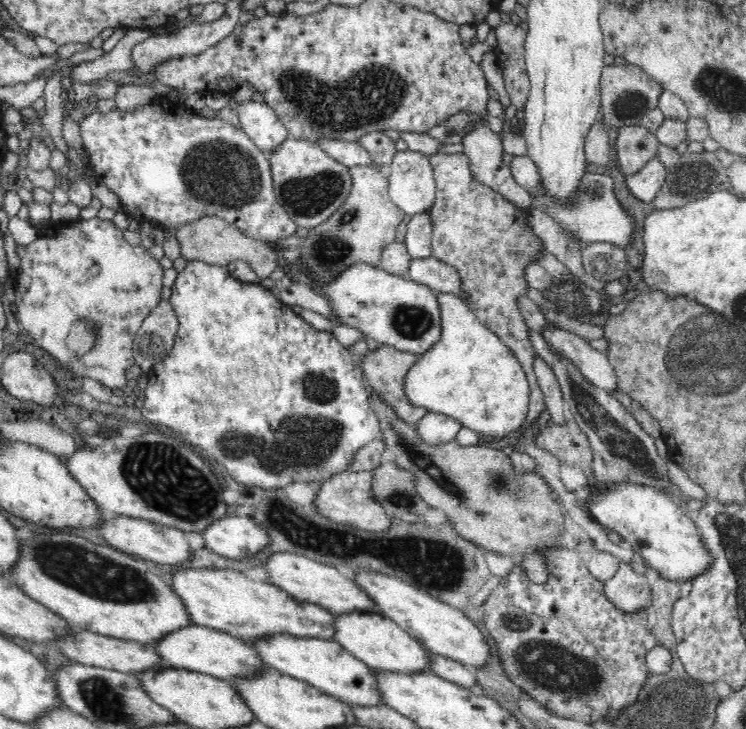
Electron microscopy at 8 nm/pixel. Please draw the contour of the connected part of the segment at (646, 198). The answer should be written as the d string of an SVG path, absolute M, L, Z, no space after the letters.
M654 158L646 162L638 172L626 174L625 182L638 200L642 200L646 205L652 204L658 190L666 181L668 171L669 168L662 161Z

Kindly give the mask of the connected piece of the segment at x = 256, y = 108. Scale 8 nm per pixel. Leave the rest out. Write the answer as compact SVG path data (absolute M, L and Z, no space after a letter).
M243 102L239 104L236 111L240 128L266 154L272 154L285 142L288 136L286 127L282 126L278 114L275 114L266 103Z

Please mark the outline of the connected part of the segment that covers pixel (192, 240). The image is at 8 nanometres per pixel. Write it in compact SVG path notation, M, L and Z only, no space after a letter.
M204 216L186 224L176 226L180 256L188 261L201 260L213 265L227 266L232 260L246 260L250 268L260 279L268 278L278 265L276 252L266 246L261 240L245 236L233 224L218 218L217 216Z

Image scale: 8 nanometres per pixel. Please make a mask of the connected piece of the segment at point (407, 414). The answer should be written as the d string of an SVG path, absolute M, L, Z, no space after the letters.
M373 342L371 348L355 360L355 366L358 366L359 372L362 374L364 385L369 394L375 394L382 402L383 406L387 406L401 422L414 423L420 422L426 416L426 410L422 407L410 406L405 396L403 396L402 382L403 374L415 362L414 354L410 352L402 352L401 349L394 348L389 344L375 344Z

